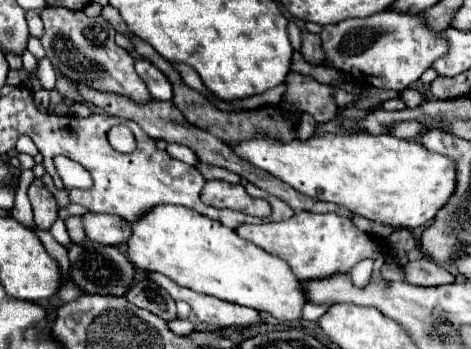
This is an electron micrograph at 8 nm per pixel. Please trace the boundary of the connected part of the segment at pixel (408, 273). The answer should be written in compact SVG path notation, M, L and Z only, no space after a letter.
M431 259L409 261L403 267L403 275L405 275L407 283L421 285L421 287L437 287L437 285L445 285L445 283L455 281L455 275L451 275L445 267L437 265Z

